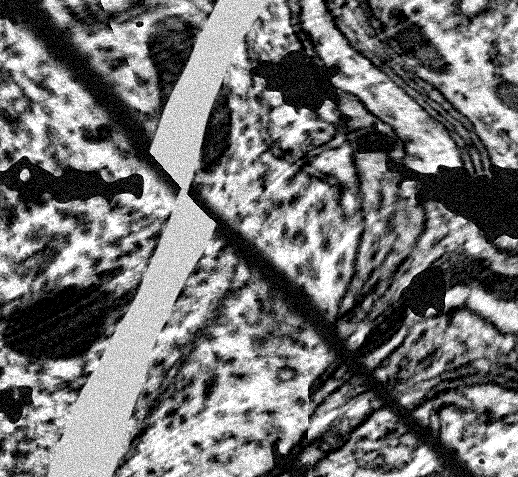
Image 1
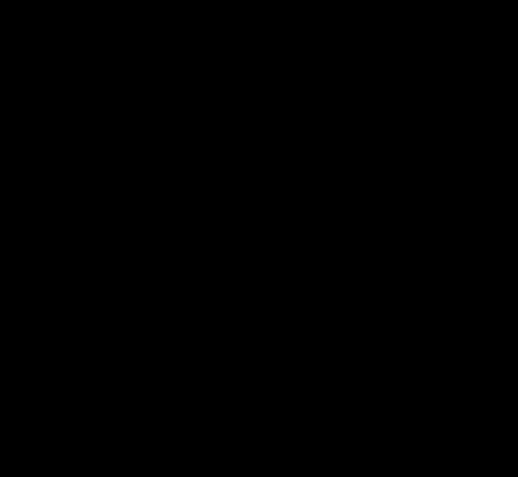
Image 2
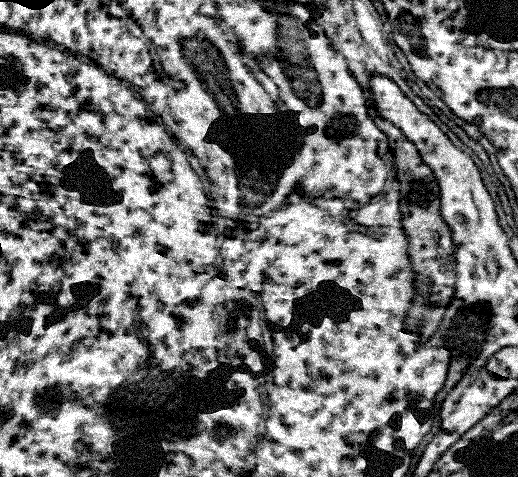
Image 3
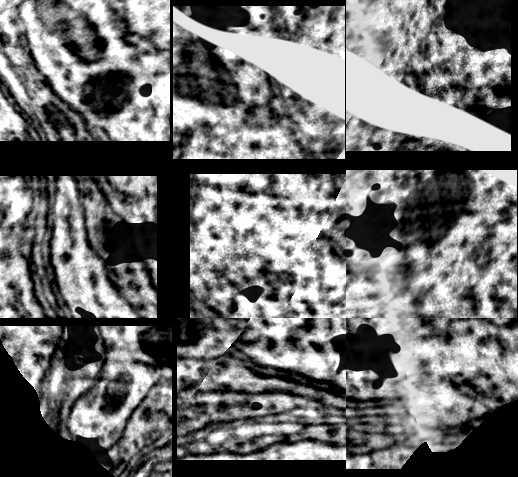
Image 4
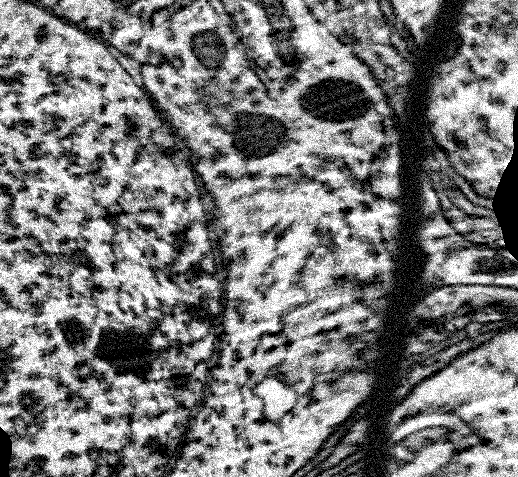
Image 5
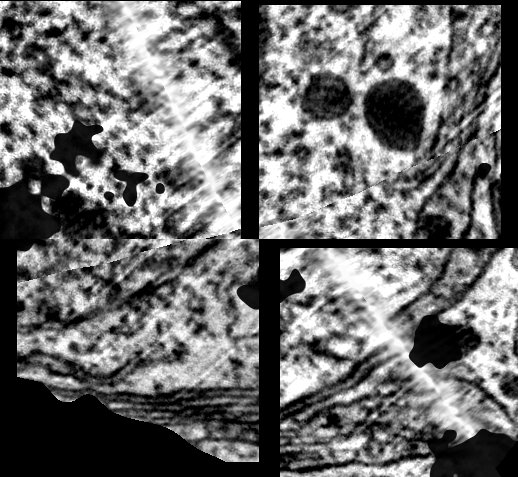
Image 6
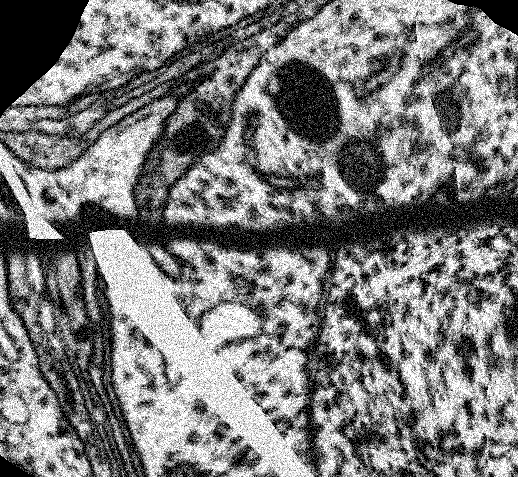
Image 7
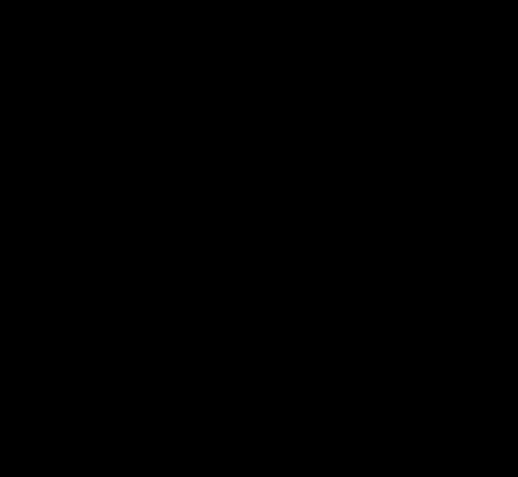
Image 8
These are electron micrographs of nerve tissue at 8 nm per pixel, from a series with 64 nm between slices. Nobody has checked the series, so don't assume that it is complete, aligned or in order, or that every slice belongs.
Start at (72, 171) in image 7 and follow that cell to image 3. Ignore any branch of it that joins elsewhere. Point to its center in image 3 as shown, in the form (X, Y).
(497, 306)

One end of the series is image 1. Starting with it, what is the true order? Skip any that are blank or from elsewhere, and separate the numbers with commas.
1, 3, 4, 5, 6, 7

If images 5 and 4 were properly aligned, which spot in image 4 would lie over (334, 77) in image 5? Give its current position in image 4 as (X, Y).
(76, 80)

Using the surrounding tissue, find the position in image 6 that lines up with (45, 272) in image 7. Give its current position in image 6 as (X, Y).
(382, 429)

